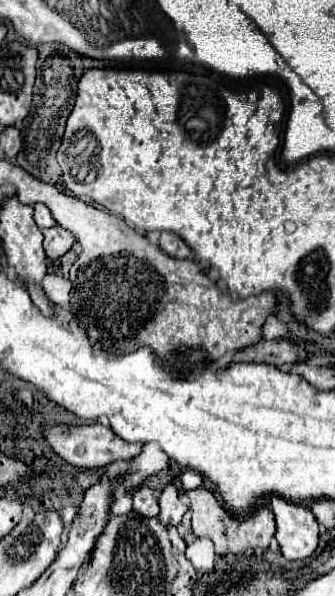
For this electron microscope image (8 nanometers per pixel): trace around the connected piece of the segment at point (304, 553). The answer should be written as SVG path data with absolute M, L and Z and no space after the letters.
M277 495L271 497L271 509L277 521L275 539L283 557L289 561L309 557L319 543L319 523L313 513Z

